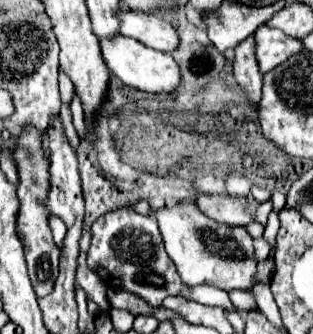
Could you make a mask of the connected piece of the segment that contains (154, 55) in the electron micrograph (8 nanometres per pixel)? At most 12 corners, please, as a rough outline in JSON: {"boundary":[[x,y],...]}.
{"boundary":[[126,36],[100,40],[112,76],[126,86],[174,94],[180,70]]}

